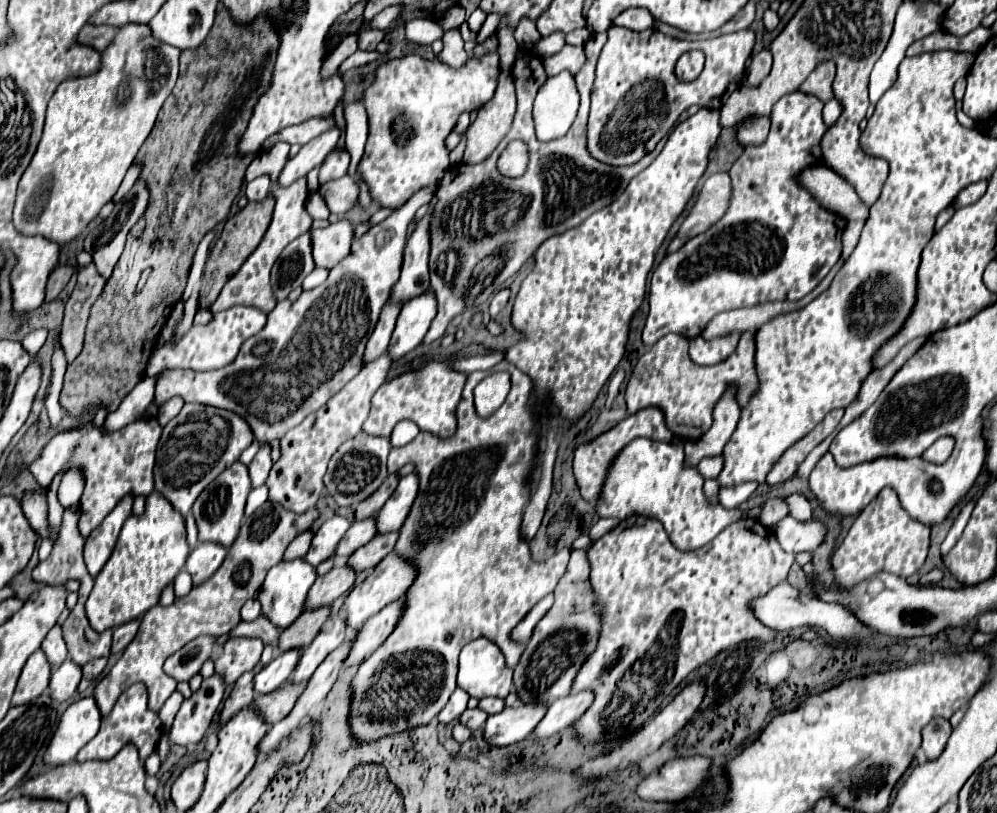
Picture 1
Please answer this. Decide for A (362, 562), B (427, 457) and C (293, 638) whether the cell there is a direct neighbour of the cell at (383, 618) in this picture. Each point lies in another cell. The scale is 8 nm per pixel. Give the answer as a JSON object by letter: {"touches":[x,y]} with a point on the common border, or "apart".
{"A":"apart","B":{"touches":[389,633]},"C":"apart"}

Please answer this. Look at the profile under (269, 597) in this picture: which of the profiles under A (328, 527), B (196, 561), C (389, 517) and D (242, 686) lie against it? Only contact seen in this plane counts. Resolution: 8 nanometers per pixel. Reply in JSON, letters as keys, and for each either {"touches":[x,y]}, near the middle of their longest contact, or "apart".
{"A":{"touches":[309,562]},"B":"apart","C":"apart","D":"apart"}

